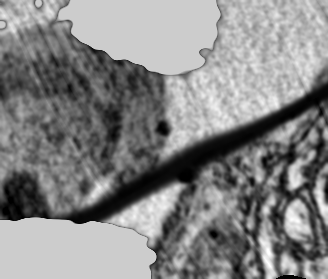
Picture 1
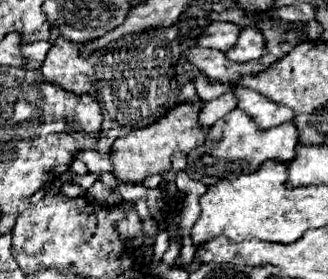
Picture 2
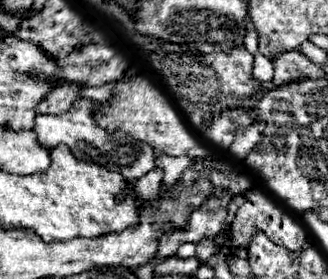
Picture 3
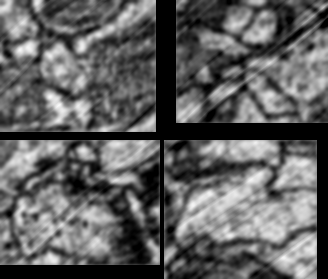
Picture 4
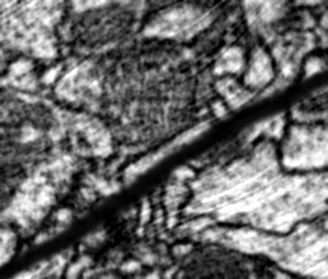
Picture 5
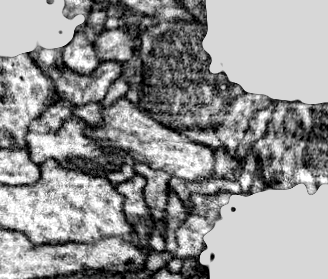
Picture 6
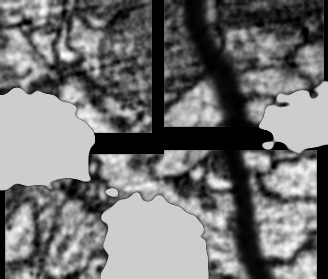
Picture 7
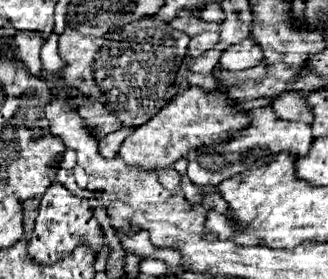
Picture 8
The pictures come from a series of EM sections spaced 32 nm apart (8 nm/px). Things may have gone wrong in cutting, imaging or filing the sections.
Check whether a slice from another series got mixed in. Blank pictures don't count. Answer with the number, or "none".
1

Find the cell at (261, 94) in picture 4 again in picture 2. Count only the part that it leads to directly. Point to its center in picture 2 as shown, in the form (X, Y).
(266, 113)

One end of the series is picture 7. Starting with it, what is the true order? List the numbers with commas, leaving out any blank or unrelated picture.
7, 8, 3, 6, 5, 2, 4

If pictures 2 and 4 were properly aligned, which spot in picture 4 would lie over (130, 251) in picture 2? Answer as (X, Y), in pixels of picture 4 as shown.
(122, 229)

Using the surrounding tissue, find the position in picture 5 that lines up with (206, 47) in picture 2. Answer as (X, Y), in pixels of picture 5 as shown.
(222, 72)

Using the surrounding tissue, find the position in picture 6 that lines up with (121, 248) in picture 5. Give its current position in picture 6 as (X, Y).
(196, 277)

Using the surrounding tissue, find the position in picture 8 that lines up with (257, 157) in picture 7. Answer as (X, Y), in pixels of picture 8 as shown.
(298, 133)

